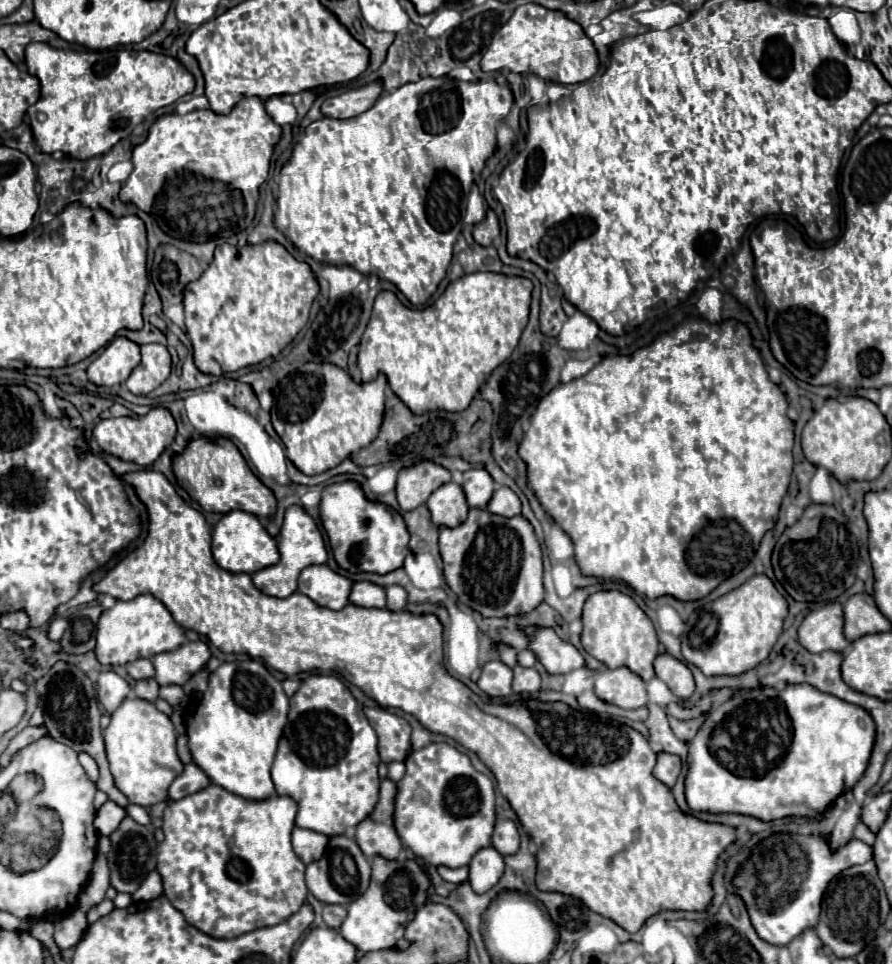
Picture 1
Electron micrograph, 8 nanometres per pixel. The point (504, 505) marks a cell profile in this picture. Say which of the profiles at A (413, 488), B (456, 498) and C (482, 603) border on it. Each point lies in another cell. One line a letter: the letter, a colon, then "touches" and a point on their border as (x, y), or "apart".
A: apart
B: apart
C: touches (501, 514)

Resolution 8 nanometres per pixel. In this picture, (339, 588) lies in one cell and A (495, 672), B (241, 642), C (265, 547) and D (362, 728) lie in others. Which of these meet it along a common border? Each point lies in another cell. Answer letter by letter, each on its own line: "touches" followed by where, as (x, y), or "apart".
A: apart
B: touches (320, 605)
C: apart
D: apart

